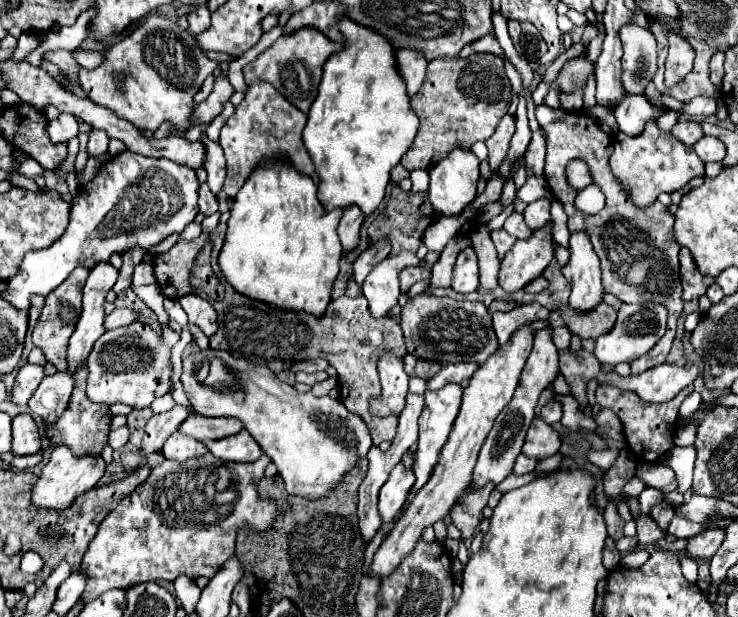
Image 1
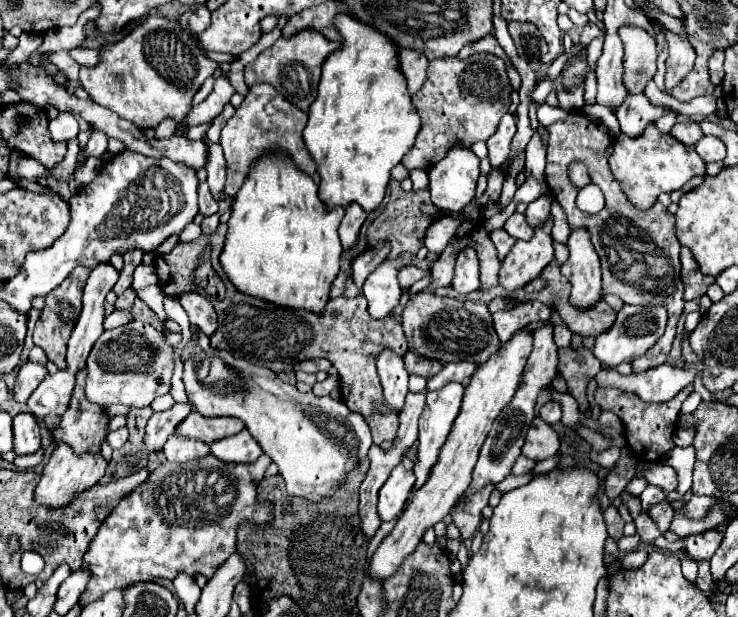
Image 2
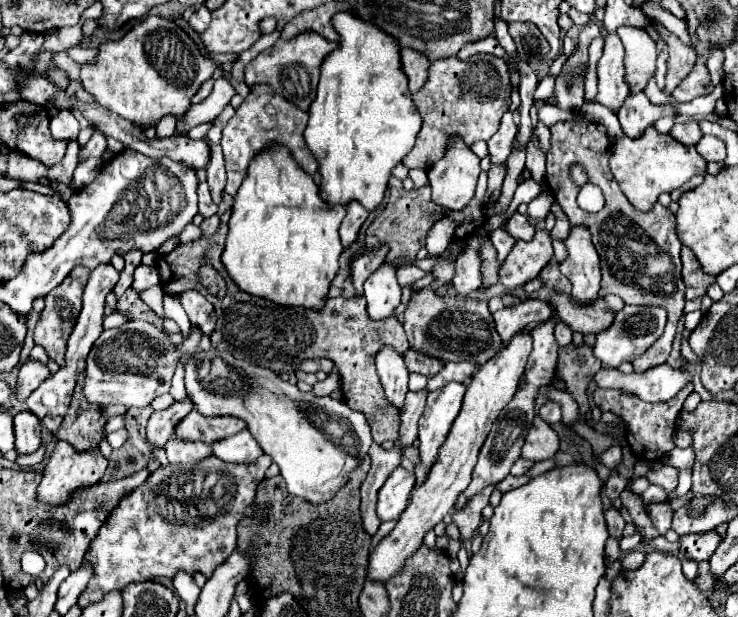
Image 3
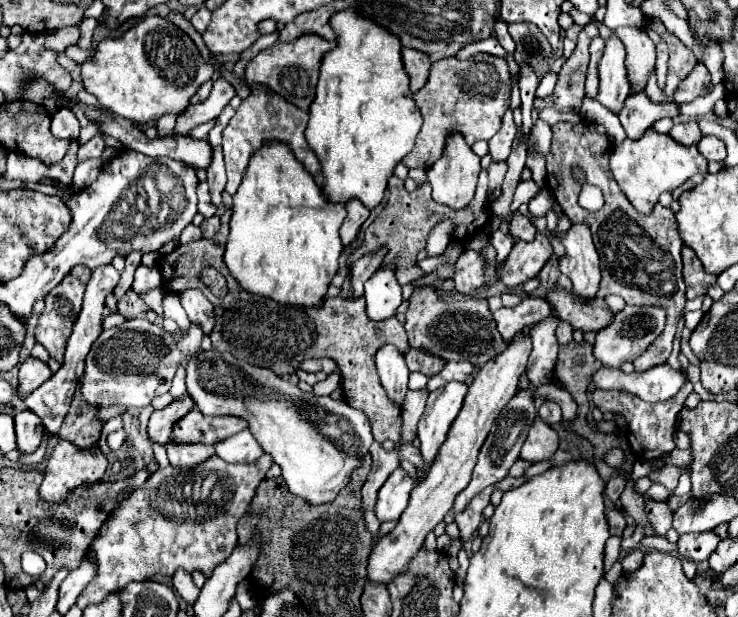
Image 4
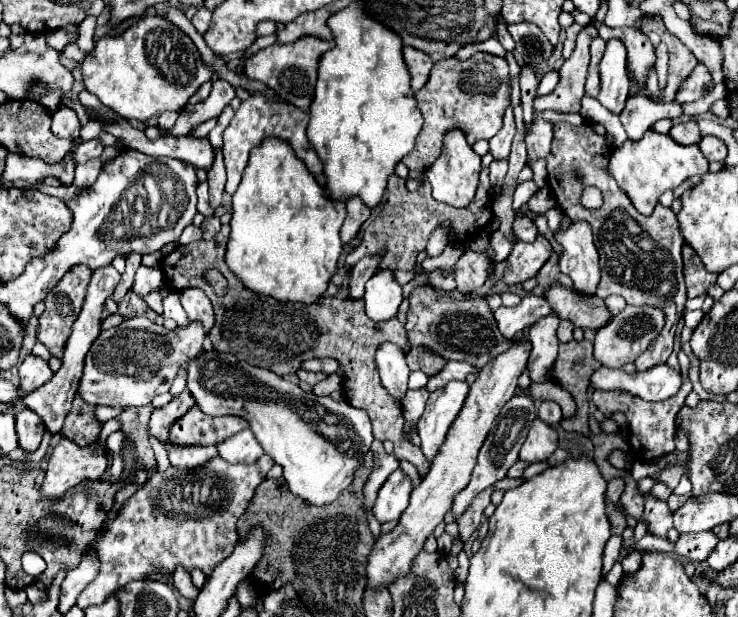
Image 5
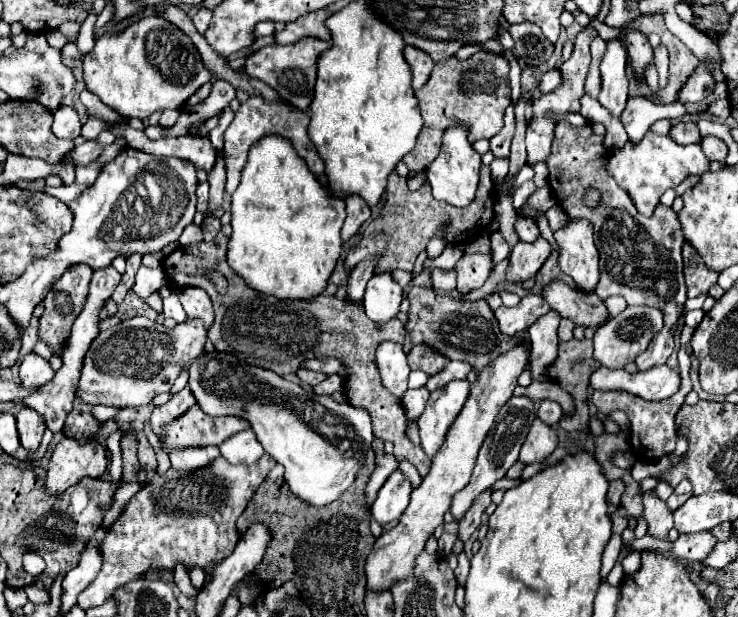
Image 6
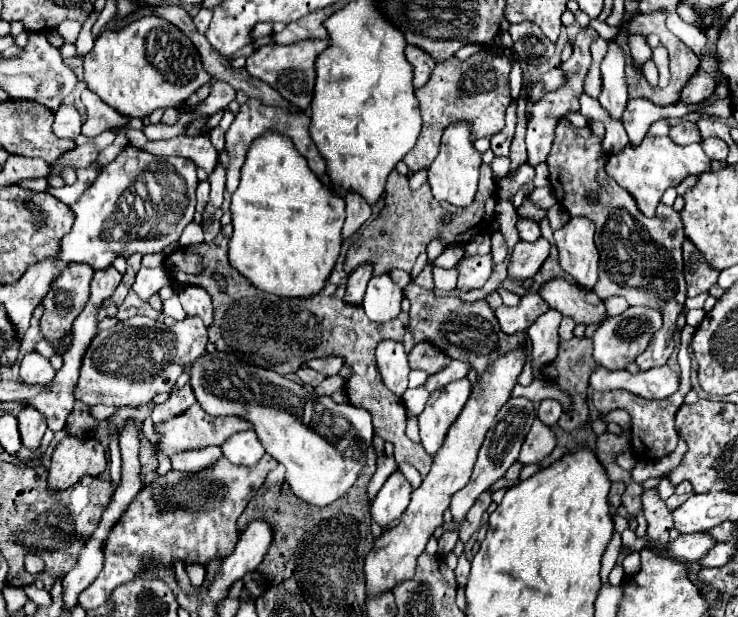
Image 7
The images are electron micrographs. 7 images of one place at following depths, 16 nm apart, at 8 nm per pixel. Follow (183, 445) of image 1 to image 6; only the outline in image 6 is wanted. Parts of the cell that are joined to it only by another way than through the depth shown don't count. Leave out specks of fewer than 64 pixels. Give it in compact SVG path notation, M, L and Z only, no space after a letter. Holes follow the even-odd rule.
M206 446L206 448L182 448L182 450L172 450L170 452L170 462L172 468L180 470L196 470L204 464L210 464L214 458L218 458L218 448L216 446Z

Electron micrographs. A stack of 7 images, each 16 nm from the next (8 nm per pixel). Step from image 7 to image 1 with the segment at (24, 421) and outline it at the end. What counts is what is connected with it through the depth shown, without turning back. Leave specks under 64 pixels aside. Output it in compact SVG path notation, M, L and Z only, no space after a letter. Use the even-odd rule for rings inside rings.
M28 414L12 418L12 448L16 456L30 456L40 450L40 428Z

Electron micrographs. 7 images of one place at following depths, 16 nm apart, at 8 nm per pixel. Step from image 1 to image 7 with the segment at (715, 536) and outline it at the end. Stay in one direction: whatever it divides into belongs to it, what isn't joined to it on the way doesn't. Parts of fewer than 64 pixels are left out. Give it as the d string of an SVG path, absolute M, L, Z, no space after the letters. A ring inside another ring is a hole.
M708 532L680 534L674 542L670 542L668 554L680 562L698 562L708 554L712 544L716 544L716 540Z

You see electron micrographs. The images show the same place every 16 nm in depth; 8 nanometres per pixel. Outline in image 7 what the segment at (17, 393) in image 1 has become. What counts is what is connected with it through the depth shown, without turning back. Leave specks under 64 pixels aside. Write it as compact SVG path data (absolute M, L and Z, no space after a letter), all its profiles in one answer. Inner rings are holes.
M36 352L26 354L24 360L20 362L20 380L28 386L48 384L54 378L54 374L56 370L50 366L50 362Z

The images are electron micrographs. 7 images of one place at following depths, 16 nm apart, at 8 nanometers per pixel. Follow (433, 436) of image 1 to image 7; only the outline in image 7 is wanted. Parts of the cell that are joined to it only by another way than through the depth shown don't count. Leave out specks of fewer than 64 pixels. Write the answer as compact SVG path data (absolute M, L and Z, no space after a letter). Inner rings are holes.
M464 378L430 394L426 408L418 418L420 440L424 450L430 456L434 456L442 446L448 428L464 408L470 396L470 390L472 390L472 384Z

